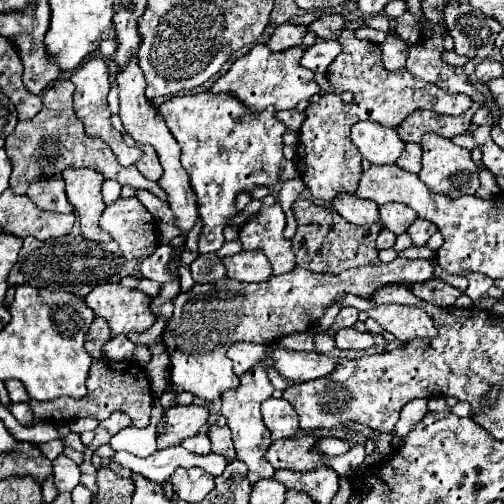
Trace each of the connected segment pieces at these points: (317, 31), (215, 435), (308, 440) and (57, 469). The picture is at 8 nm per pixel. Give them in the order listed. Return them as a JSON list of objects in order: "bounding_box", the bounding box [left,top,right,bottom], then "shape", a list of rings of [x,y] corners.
[{"bounding_box":[308,15,348,39],"shape":[[[324,15],[322,19],[314,21],[308,29],[318,37],[318,39],[330,39],[334,35],[338,35],[344,27],[346,27],[348,19],[342,17],[342,15]]]},{"bounding_box":[208,425,236,461],"shape":[[[212,425],[210,433],[208,433],[210,441],[212,441],[212,451],[218,453],[218,455],[224,455],[228,457],[230,461],[236,457],[236,449],[234,449],[234,441],[232,441],[232,431],[230,427],[218,427],[218,425]]]},{"bounding_box":[264,435,324,471],"shape":[[[312,435],[280,439],[268,447],[264,457],[276,469],[292,469],[292,471],[318,469],[318,467],[324,467],[322,463],[324,455],[314,451],[316,443],[318,443],[318,437],[312,437]]]},{"bounding_box":[54,455,80,491],"shape":[[[58,455],[54,461],[54,483],[58,491],[72,491],[80,483],[78,465],[66,455]]]}]

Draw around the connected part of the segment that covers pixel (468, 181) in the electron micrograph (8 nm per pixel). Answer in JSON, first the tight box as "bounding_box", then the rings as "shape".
{"bounding_box":[418,133,480,199],"shape":[[[426,133],[422,137],[420,145],[422,145],[422,171],[418,173],[418,177],[422,179],[422,183],[430,191],[448,195],[452,199],[476,193],[476,189],[480,187],[480,179],[478,179],[478,167],[472,161],[470,151],[458,147],[450,139],[442,137],[442,135],[436,135],[436,133]]]}

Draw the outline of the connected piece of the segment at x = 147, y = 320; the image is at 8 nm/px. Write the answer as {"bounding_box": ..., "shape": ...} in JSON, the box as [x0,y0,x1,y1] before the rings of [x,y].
{"bounding_box":[86,285,156,337],"shape":[[[100,285],[94,287],[86,297],[86,305],[104,317],[112,329],[112,337],[126,335],[128,331],[144,333],[156,321],[150,311],[150,297],[138,289],[126,289],[122,285]]]}

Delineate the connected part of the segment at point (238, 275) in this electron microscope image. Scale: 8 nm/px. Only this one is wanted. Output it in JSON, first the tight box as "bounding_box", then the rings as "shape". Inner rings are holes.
{"bounding_box":[222,251,272,283],"shape":[[[240,251],[232,257],[222,259],[226,267],[226,275],[238,281],[262,283],[272,277],[272,265],[264,251]]]}

